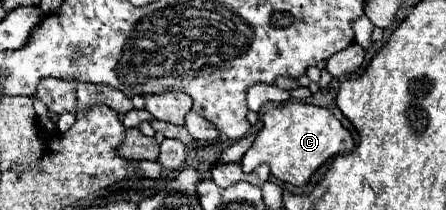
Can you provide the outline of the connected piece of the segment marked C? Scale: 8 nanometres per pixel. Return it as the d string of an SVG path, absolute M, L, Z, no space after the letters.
M288 101L280 107L266 103L264 117L262 117L262 129L258 137L254 139L252 147L246 151L242 159L242 169L246 173L254 171L258 165L266 163L270 167L270 173L282 181L296 187L302 187L310 181L312 173L330 157L338 153L346 153L354 149L354 139L348 129L342 127L342 123L328 111L316 105L306 105L300 101Z

